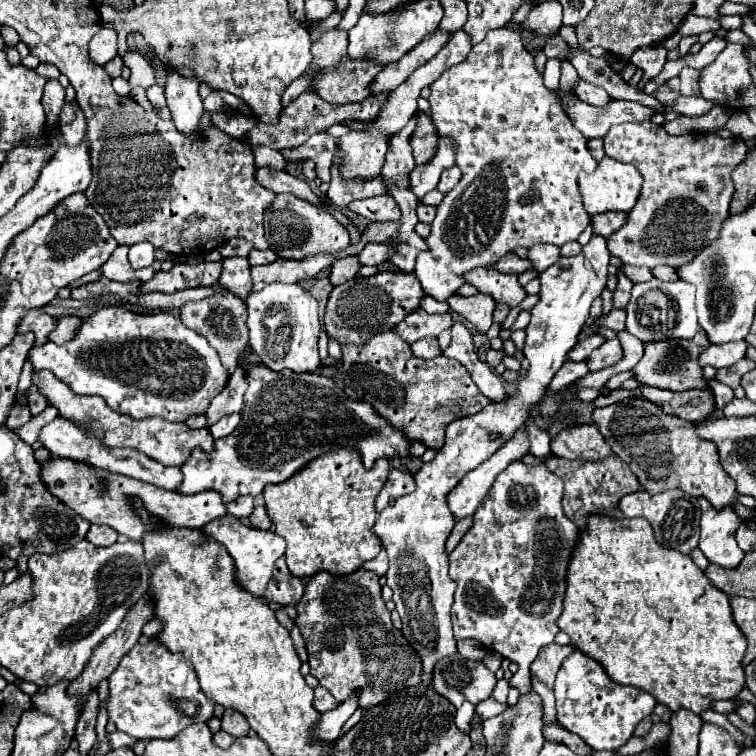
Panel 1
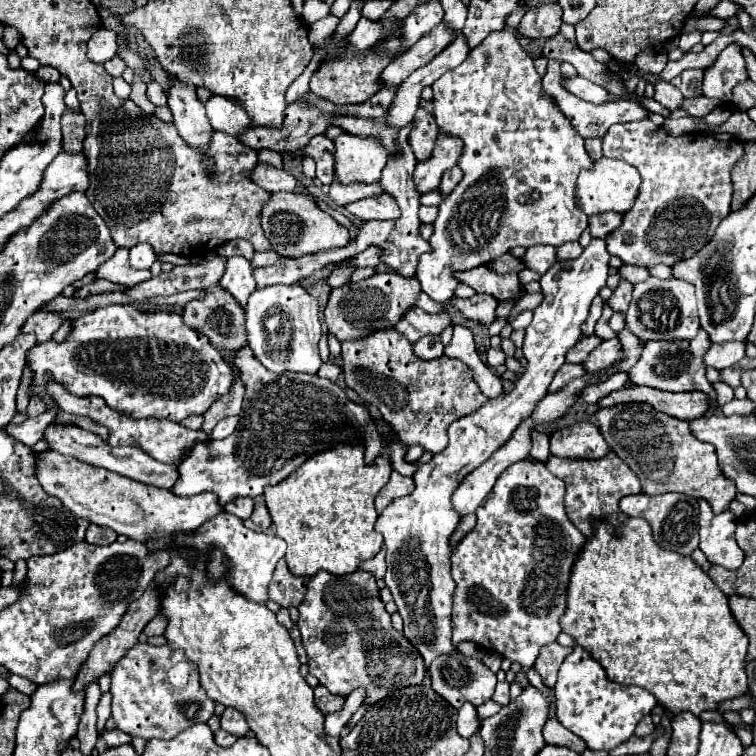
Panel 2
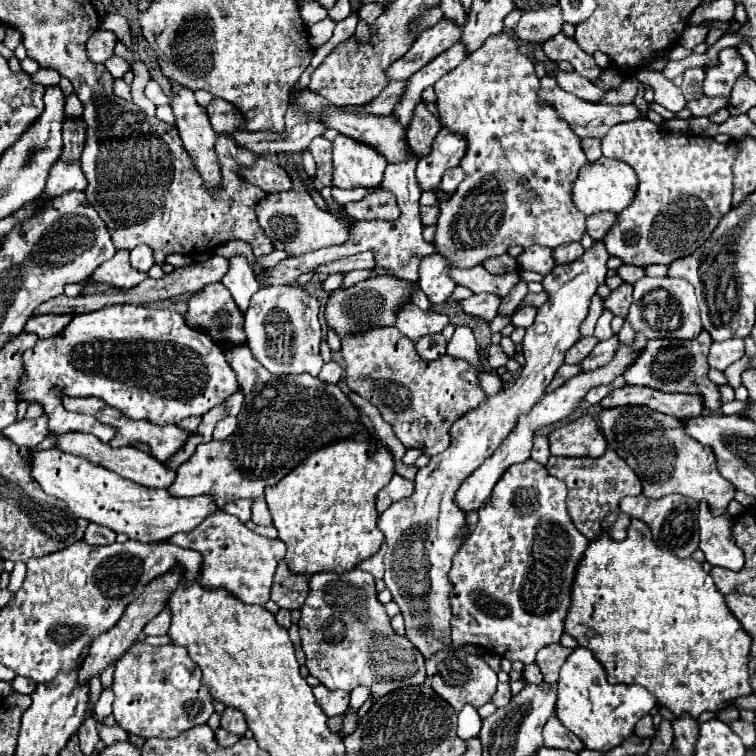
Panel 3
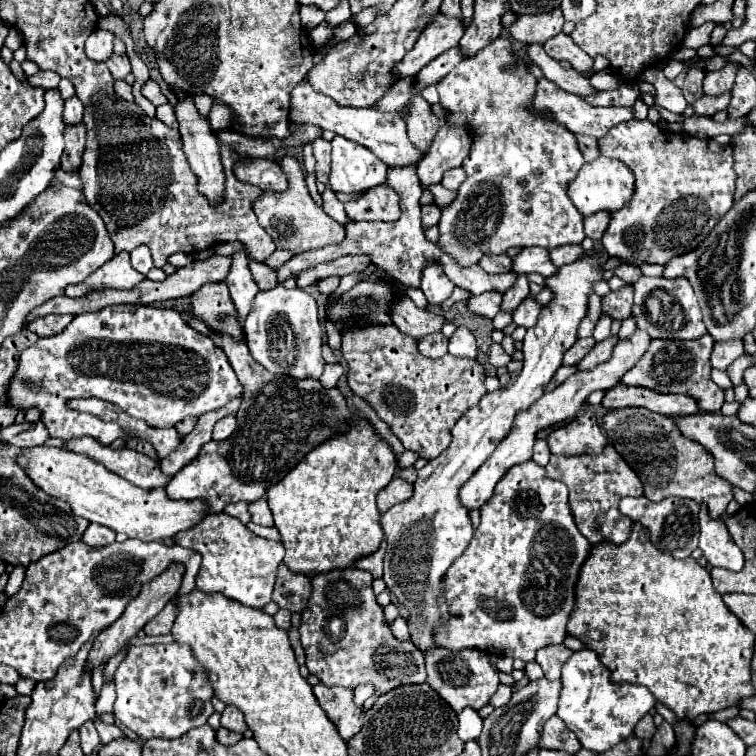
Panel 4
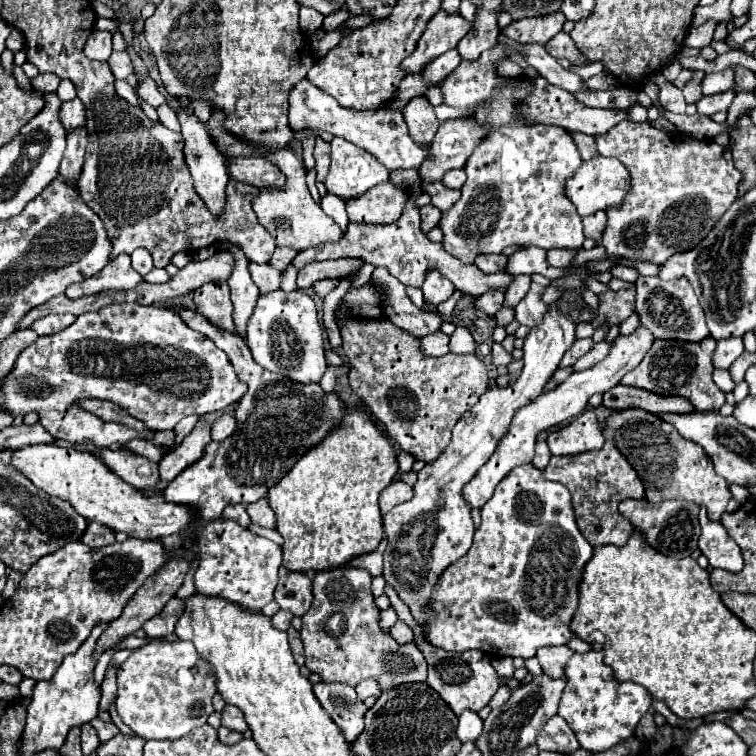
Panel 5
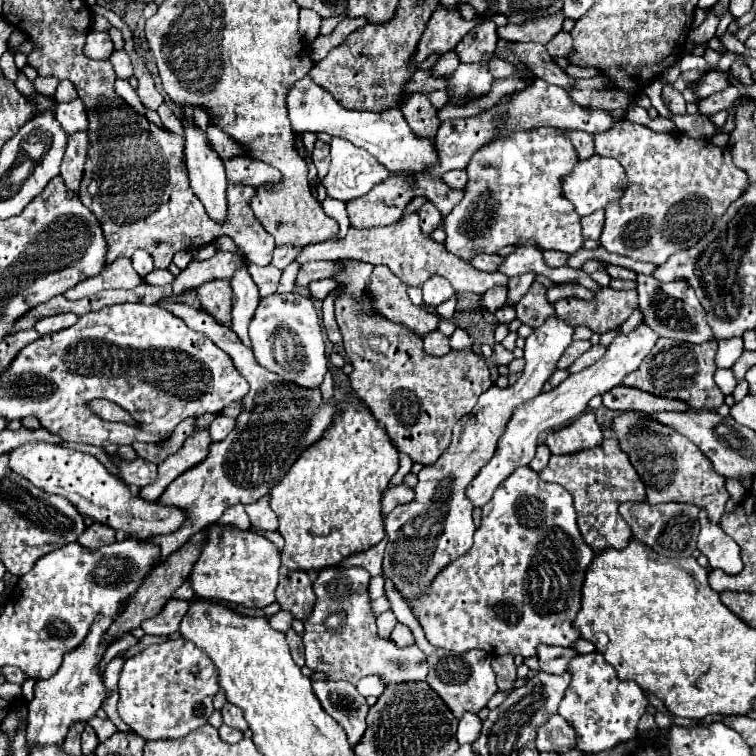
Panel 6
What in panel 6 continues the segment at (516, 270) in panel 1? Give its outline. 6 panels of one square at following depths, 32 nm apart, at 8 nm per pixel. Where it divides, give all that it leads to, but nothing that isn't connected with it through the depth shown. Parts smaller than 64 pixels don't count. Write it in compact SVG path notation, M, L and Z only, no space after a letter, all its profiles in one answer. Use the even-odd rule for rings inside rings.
M476 254L470 264L482 272L498 272L498 266L504 262L502 256L498 254Z

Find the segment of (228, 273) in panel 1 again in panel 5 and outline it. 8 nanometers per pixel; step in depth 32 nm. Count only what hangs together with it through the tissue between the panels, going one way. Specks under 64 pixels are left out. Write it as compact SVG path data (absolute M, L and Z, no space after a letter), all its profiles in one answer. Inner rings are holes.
M228 241L221 243L222 247L230 249L234 254L234 270L230 274L230 278L226 280L232 292L232 304L234 304L234 322L236 322L236 330L242 338L246 338L246 322L254 310L256 298L258 298L258 286L252 282L250 270L248 270L248 258L246 254L242 254L240 248Z

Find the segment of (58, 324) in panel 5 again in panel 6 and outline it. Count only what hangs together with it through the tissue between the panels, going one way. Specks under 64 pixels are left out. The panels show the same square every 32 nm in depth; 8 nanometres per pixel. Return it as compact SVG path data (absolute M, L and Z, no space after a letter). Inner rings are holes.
M56 314L50 318L42 318L38 324L34 324L34 330L44 336L44 334L54 334L58 330L64 330L68 326L72 326L78 320L76 314Z

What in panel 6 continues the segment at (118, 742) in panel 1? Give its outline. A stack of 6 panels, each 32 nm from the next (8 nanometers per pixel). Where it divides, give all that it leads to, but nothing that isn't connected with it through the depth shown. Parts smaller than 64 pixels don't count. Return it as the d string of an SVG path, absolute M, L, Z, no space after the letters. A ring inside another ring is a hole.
M98 716L90 720L90 726L96 730L96 736L100 738L100 742L102 742L102 740L106 740L106 738L110 738L112 734L116 734L116 732L118 732L118 728L116 728L110 720L100 720Z

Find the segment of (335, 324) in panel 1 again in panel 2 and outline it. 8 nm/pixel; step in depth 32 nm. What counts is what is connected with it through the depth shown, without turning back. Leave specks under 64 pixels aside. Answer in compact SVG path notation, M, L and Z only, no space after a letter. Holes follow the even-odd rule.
M394 272L374 274L360 282L348 282L330 292L328 306L324 310L324 322L328 326L328 334L334 334L340 342L362 340L378 330L392 328L406 314L406 310L416 306L420 296L418 278L402 278Z

